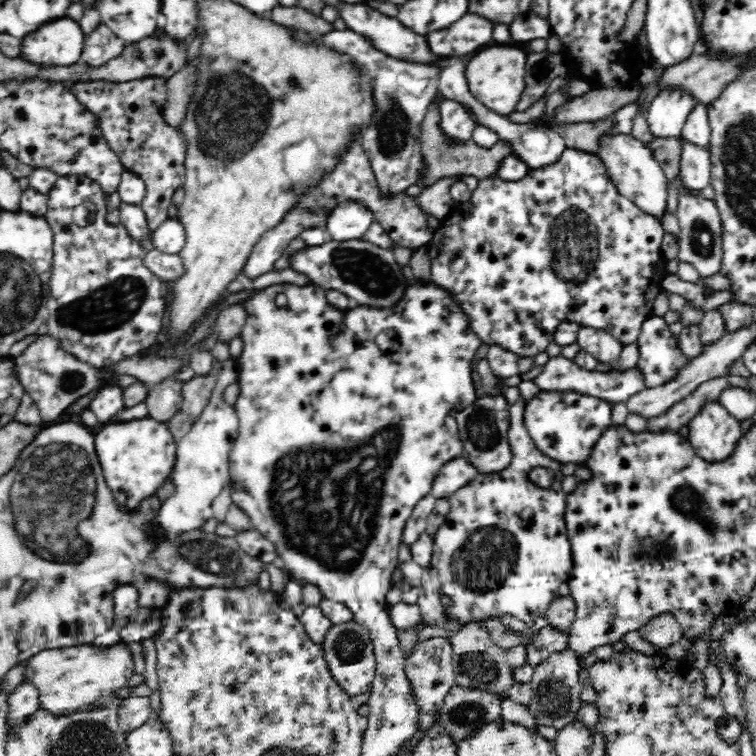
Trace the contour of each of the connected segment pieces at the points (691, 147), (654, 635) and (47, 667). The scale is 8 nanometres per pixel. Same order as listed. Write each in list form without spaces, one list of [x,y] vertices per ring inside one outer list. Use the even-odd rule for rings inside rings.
[[[682,139],[679,174],[684,190],[698,193],[710,184],[711,163],[708,149]]]
[[[670,614],[658,615],[652,622],[640,628],[640,636],[658,648],[667,648],[683,637],[680,623]]]
[[[123,642],[105,649],[100,649],[91,644],[72,648],[49,649],[28,658],[22,683],[30,683],[38,691],[40,709],[44,709],[53,715],[68,715],[79,710],[91,710],[93,709],[91,704],[127,686],[128,680],[135,674],[133,664],[132,652]]]

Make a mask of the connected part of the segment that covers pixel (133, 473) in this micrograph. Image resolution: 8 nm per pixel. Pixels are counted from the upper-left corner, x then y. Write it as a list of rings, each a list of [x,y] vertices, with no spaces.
[[[149,416],[124,424],[104,426],[96,434],[96,452],[106,484],[118,505],[128,510],[138,508],[144,498],[154,496],[166,480],[171,480],[176,464],[176,449],[176,439],[168,423]]]

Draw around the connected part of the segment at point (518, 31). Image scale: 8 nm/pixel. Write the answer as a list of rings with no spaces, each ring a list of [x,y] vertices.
[[[532,13],[517,16],[509,25],[512,43],[526,45],[534,39],[549,39],[553,35],[552,26],[547,18]]]

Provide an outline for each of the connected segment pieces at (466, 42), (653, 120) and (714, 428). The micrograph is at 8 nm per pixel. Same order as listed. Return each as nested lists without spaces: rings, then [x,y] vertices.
[[[467,12],[466,16],[462,16],[450,28],[426,34],[426,40],[436,54],[446,57],[464,56],[468,52],[474,52],[476,48],[488,45],[493,39],[495,25],[491,20]]]
[[[678,90],[660,92],[646,110],[650,132],[658,138],[682,138],[687,116],[697,104],[692,96]]]
[[[717,400],[705,404],[687,428],[687,439],[696,455],[709,463],[729,459],[743,435],[741,424]]]

